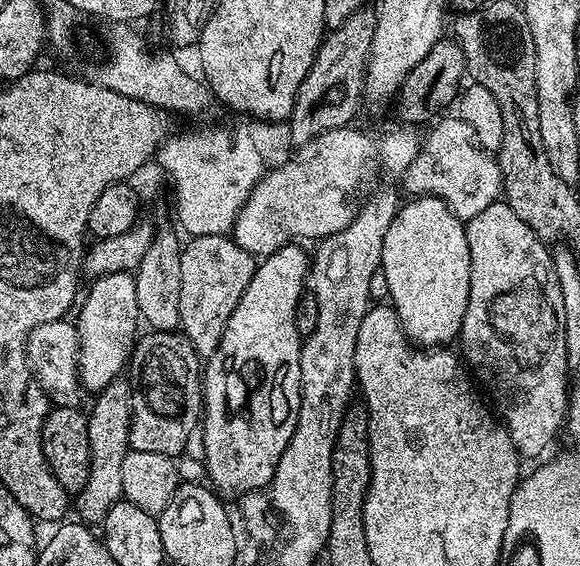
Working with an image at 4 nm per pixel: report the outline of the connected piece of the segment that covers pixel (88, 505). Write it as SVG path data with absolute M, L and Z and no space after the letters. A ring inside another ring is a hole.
M128 378L116 379L107 389L96 392L93 408L88 408L87 433L91 445L91 473L87 477L87 485L76 492L75 511L77 511L86 524L100 524L105 514L123 498L123 457L131 449L129 446L129 426L131 425L131 397L133 388Z

